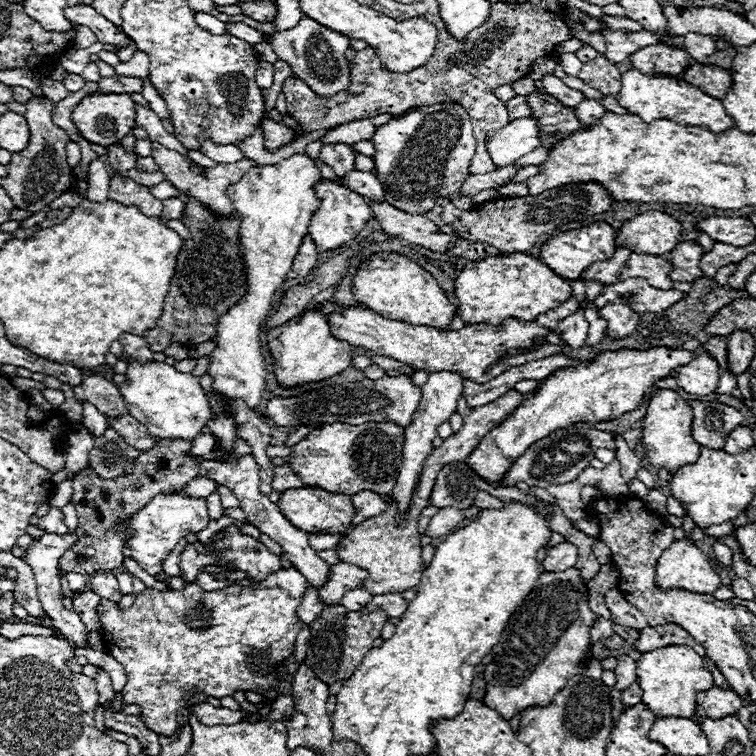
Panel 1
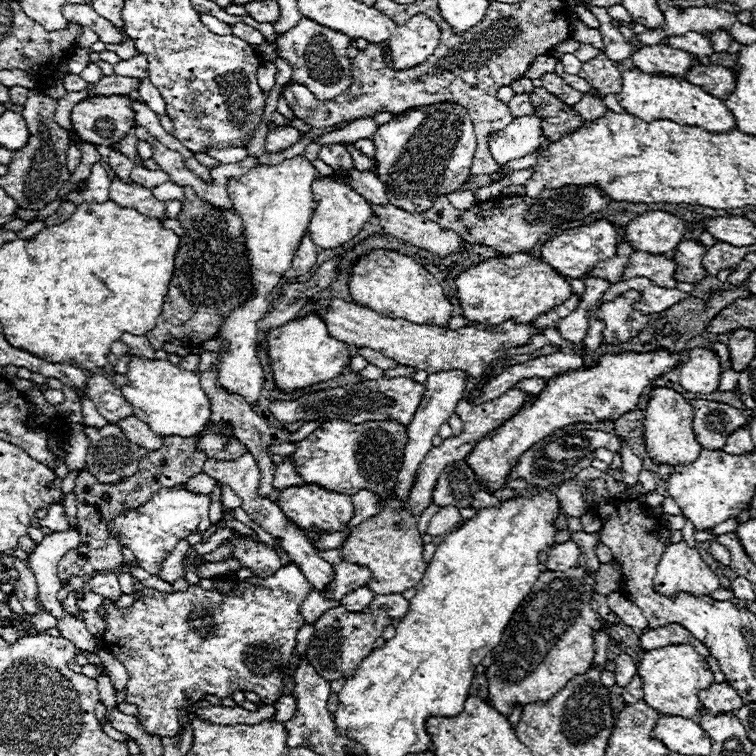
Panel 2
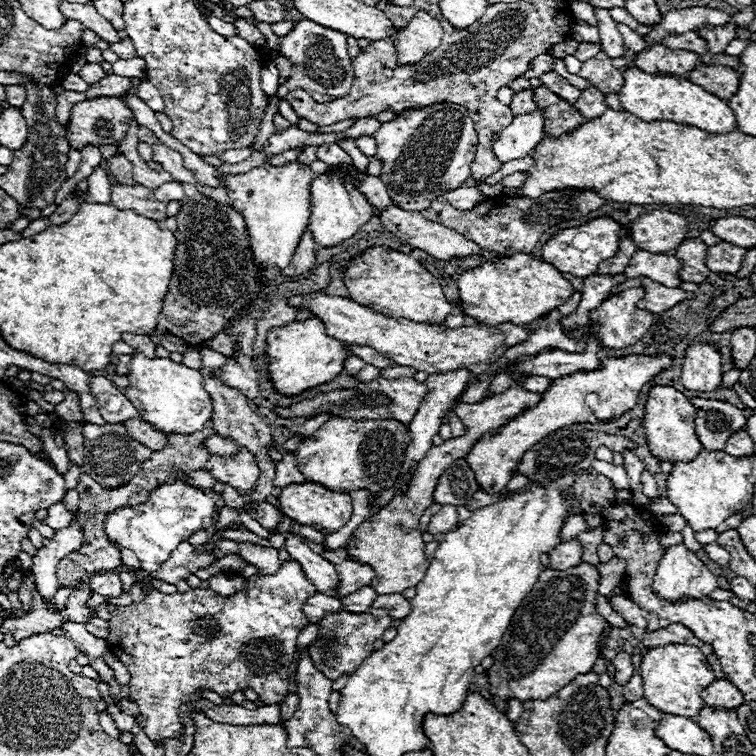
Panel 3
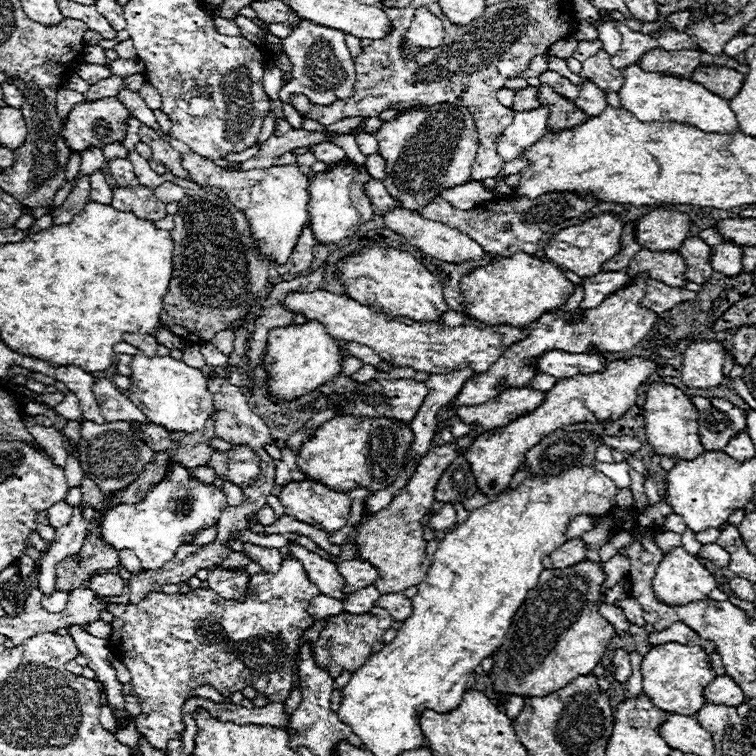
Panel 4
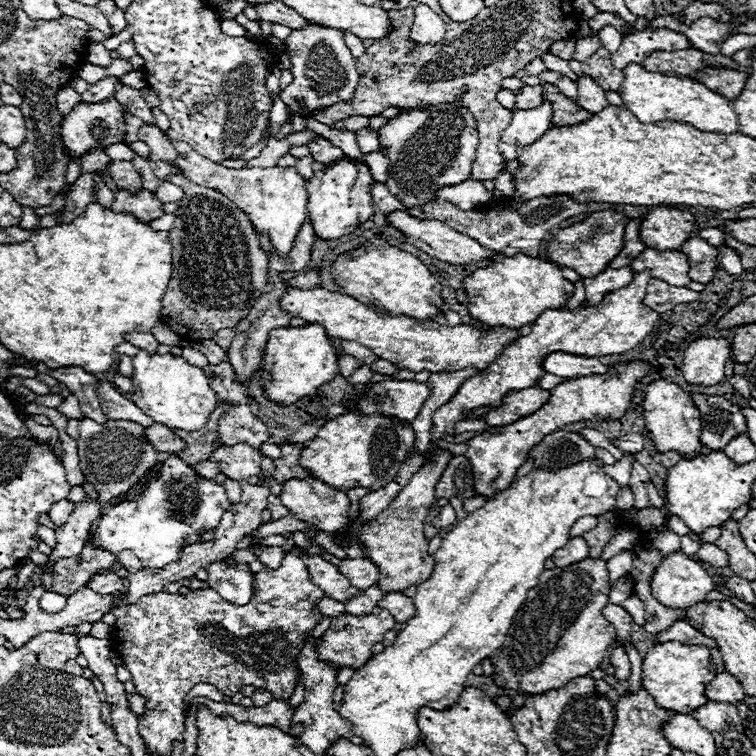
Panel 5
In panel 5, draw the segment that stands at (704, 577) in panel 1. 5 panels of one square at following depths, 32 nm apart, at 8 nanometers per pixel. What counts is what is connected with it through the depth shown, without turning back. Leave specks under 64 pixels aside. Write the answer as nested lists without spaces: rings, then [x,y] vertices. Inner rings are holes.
[[[680,548],[666,556],[662,564],[658,566],[654,578],[652,578],[652,594],[662,602],[664,606],[670,608],[682,608],[682,606],[692,606],[694,602],[702,602],[710,590],[714,590],[714,580],[708,576],[708,572],[690,556],[686,556]]]

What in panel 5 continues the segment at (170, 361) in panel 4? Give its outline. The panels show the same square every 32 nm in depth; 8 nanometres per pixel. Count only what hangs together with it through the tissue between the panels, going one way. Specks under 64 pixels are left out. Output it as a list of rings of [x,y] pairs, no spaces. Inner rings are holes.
[[[142,350],[132,358],[132,366],[134,392],[130,398],[146,416],[172,430],[194,432],[206,426],[210,412],[216,408],[216,394],[210,390],[208,378],[200,368],[190,366],[184,358],[176,358],[172,354],[150,356]]]

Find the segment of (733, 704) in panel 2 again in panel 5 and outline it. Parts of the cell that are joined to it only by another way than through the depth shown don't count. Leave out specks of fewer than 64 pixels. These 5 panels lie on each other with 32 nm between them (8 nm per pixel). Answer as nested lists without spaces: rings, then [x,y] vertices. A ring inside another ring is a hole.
[[[724,672],[724,674],[716,674],[716,678],[706,686],[706,698],[712,702],[738,704],[744,698],[744,690],[734,676]]]

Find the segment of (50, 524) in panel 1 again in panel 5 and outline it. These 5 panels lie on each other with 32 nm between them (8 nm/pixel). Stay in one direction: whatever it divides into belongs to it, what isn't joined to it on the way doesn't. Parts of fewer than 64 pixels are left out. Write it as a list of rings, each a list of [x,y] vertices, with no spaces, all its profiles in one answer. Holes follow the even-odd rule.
[[[62,500],[62,502],[54,502],[54,506],[48,510],[48,516],[56,526],[62,526],[70,518],[72,510],[74,510],[74,504],[68,500]]]

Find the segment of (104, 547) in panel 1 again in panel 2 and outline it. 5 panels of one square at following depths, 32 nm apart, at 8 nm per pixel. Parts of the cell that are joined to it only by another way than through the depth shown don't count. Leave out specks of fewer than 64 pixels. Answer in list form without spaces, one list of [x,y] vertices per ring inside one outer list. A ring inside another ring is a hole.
[[[164,438],[162,448],[150,450],[146,456],[140,458],[138,470],[134,476],[118,480],[116,484],[102,484],[98,482],[88,470],[82,470],[76,478],[74,494],[78,502],[78,532],[80,532],[80,546],[66,552],[64,558],[58,562],[58,578],[66,582],[70,576],[92,576],[96,572],[108,572],[120,568],[122,558],[122,544],[108,532],[108,524],[114,516],[122,514],[124,510],[136,510],[146,504],[152,494],[162,488],[184,486],[194,474],[202,470],[202,462],[206,456],[196,452],[196,438]]]

